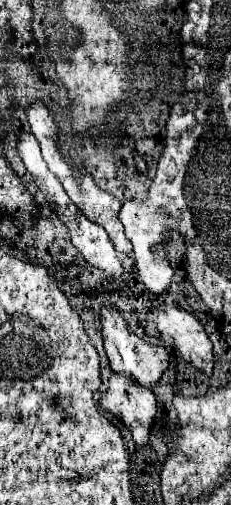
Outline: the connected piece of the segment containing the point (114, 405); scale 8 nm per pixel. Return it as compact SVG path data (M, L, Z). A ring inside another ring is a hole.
M112 374L108 392L99 400L102 408L116 416L132 434L138 446L146 446L158 420L158 402L152 390L138 388L130 378Z

